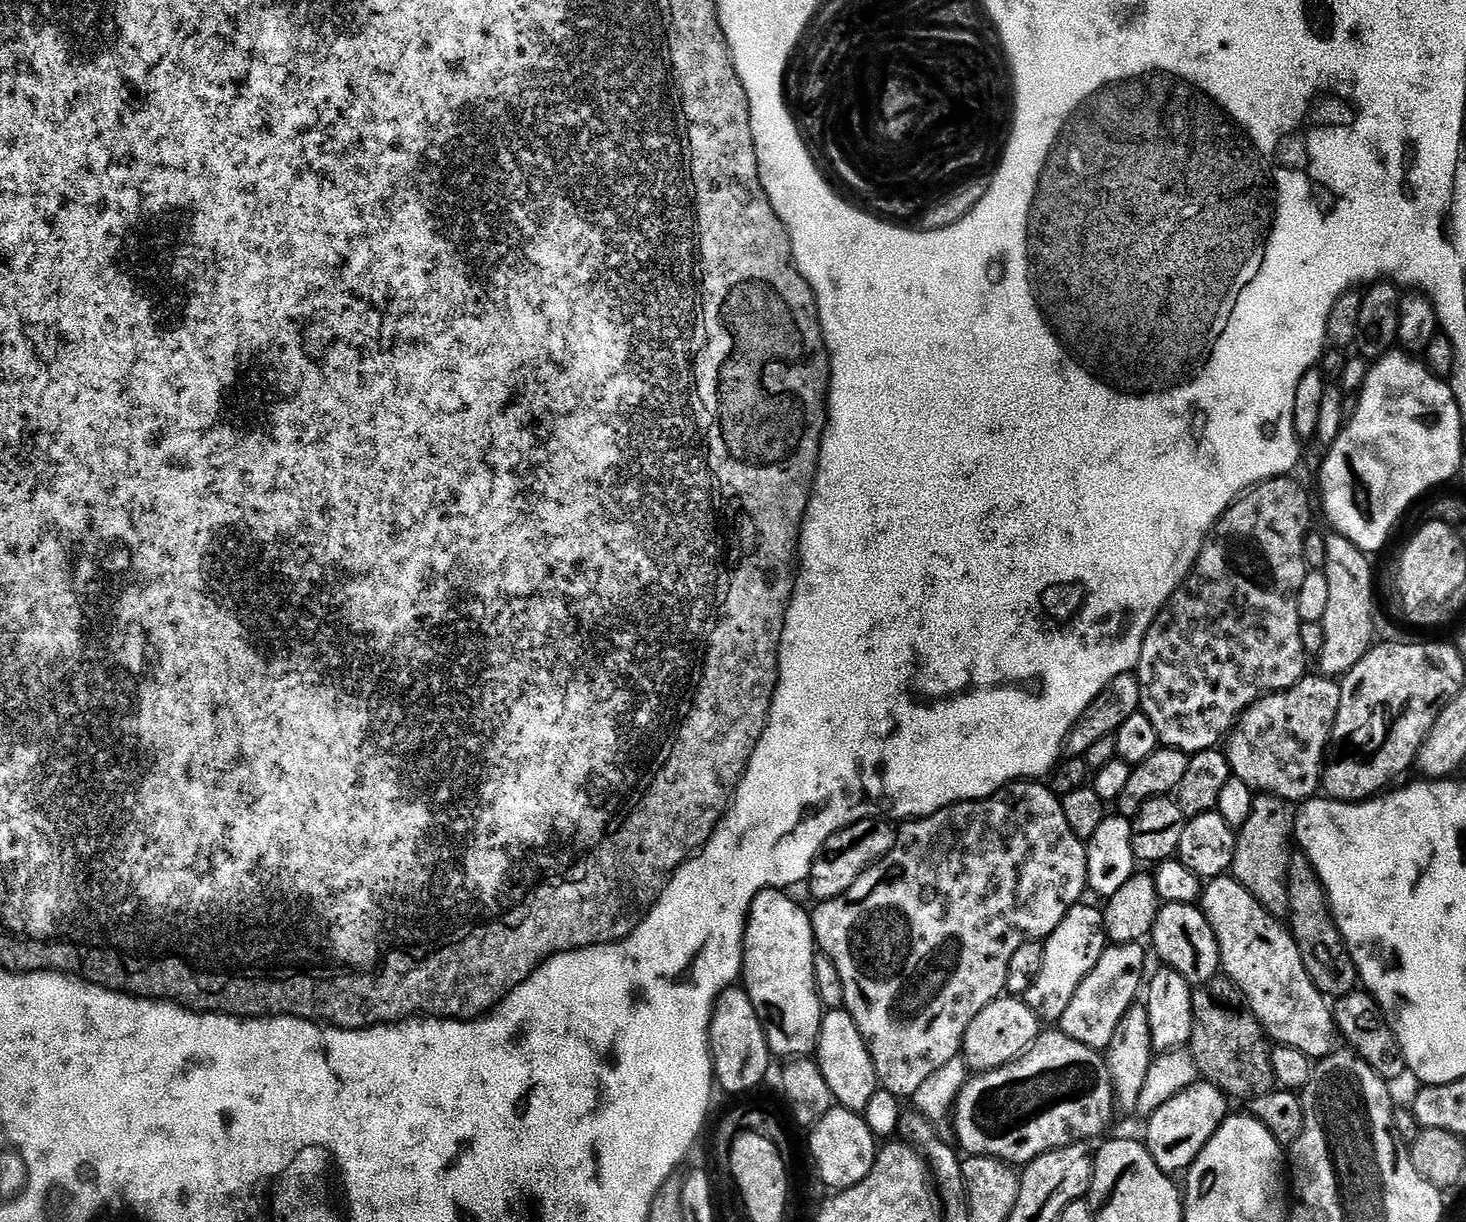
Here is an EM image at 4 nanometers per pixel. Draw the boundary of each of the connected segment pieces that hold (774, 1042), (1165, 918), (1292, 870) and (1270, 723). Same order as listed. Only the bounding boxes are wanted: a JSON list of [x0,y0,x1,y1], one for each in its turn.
[[742,900,825,1058],[1150,903,1221,986],[1286,854,1358,998],[1256,674,1341,802]]

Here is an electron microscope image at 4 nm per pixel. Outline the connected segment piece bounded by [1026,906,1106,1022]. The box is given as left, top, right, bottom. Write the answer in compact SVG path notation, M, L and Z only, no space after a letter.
M1077 906L1069 910L1058 930L1054 930L1054 934L1043 941L1044 961L1041 972L1033 977L1033 984L1026 993L1027 1004L1041 1021L1059 1022L1064 1017L1066 1006L1070 1006L1078 986L1092 973L1094 966L1098 966L1104 953L1106 933L1103 915L1091 916L1082 909L1083 907Z

